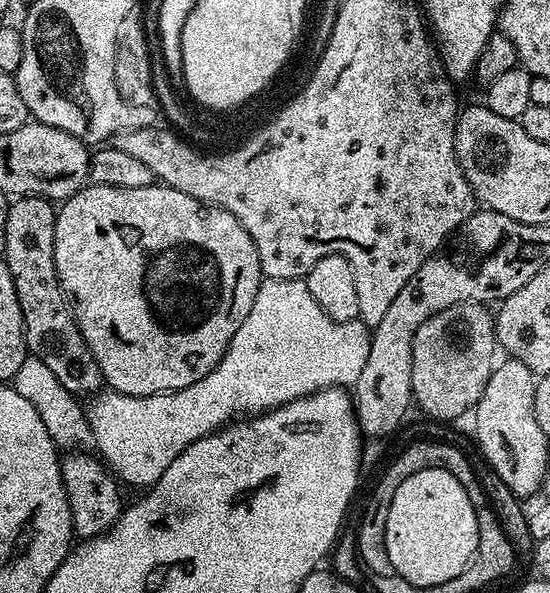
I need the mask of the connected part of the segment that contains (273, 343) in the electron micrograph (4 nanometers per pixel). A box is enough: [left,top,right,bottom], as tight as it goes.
[85,278,371,490]

